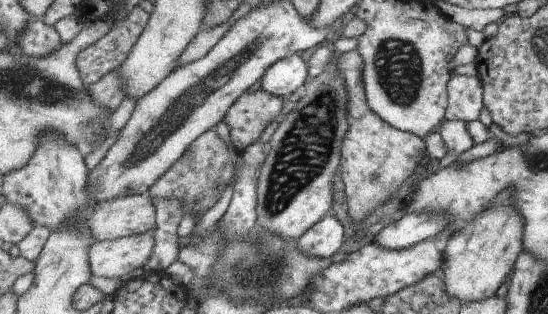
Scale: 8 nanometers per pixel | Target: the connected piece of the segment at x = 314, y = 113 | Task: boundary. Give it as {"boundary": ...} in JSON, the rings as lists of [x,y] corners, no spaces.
{"boundary":[[[327,66],[313,82],[306,82],[296,110],[286,115],[286,119],[279,125],[271,140],[271,149],[259,178],[256,225],[276,237],[296,242],[328,216],[328,212],[334,206],[334,180],[342,164],[349,122],[349,94],[346,79],[338,66]]]}

